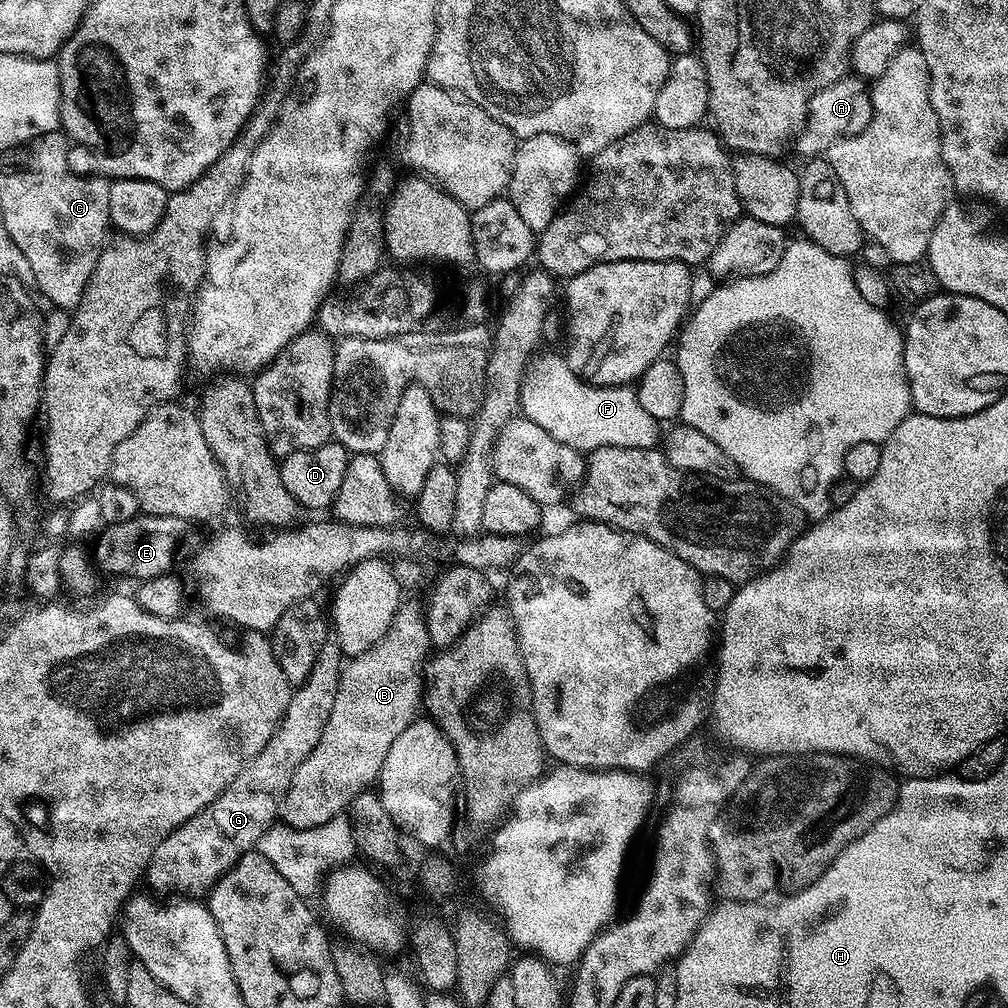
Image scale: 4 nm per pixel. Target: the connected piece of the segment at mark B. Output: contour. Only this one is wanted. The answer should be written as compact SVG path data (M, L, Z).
M404 602L401 603L400 609L394 614L386 634L382 634L382 638L378 642L374 642L374 646L370 646L370 650L351 657L345 663L344 671L341 672L340 681L338 682L338 694L334 698L334 710L330 710L330 718L326 718L326 730L322 730L322 738L318 738L318 746L314 746L314 750L310 750L310 754L306 754L306 762L302 762L302 766L298 766L298 770L294 770L294 778L290 782L290 790L284 796L282 818L288 826L308 828L318 827L320 823L330 822L336 815L347 813L351 809L354 798L358 798L362 793L369 791L379 781L380 771L386 762L386 754L390 754L390 746L394 746L394 738L398 738L398 734L402 734L402 730L406 730L406 726L410 726L413 720L417 719L419 712L416 711L419 708L421 711L422 697L426 692L426 665L429 663L432 651L433 647L430 634L428 633L425 609L421 605L419 608L416 604Z

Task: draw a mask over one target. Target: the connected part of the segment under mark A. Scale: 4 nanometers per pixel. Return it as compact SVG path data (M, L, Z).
M845 74L808 99L806 126L800 128L794 143L804 158L823 157L835 140L842 136L855 136L868 124L871 116L872 93L869 85L855 74Z

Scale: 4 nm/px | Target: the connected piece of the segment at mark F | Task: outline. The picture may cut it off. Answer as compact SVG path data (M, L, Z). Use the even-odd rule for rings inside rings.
M563 355L539 356L534 360L536 373L525 371L524 384L520 387L520 412L538 422L550 438L566 442L566 446L581 454L602 446L654 448L661 443L661 425L646 414L635 387L627 384L590 384L570 370Z

